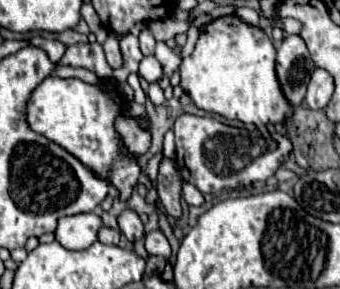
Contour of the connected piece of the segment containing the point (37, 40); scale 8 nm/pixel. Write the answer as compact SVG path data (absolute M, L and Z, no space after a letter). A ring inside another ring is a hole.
M37 34L31 36L29 42L31 42L31 46L39 46L39 48L43 48L43 50L47 52L49 60L55 62L55 64L61 60L61 56L63 56L65 50L67 50L67 46L65 46L63 42L59 42L59 40L47 40L47 38L41 38L41 36L37 36Z

